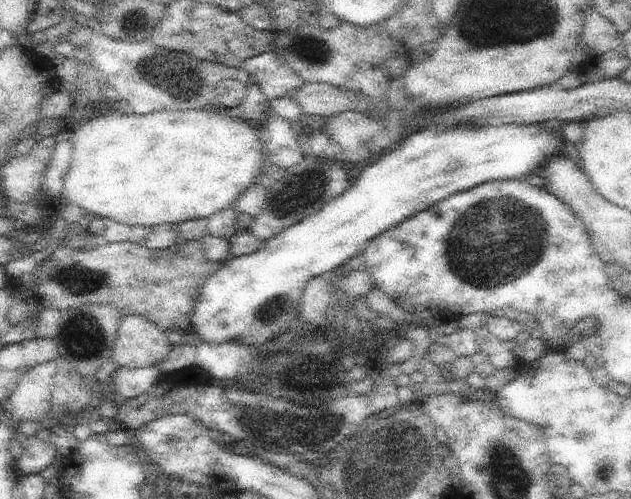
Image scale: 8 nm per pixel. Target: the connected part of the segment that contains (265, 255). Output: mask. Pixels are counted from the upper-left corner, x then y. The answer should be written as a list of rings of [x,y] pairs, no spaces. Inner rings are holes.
[[[474,123],[466,124],[451,124],[444,126],[443,124],[431,125],[419,129],[415,129],[415,133],[411,133],[407,139],[403,139],[403,143],[396,149],[392,148],[386,151],[386,154],[381,158],[367,165],[363,169],[361,175],[353,181],[353,185],[342,195],[337,196],[335,199],[329,200],[322,208],[321,211],[314,213],[308,218],[302,219],[301,222],[295,223],[284,230],[281,230],[278,234],[275,234],[272,238],[265,241],[264,246],[252,254],[242,256],[231,256],[225,261],[222,266],[210,275],[204,286],[201,288],[200,296],[197,298],[197,303],[193,308],[193,315],[191,315],[191,328],[205,343],[209,344],[222,344],[225,342],[239,342],[248,346],[261,346],[267,344],[270,340],[273,340],[276,336],[281,336],[285,330],[293,329],[300,323],[300,303],[302,300],[302,293],[304,287],[314,277],[321,276],[327,271],[333,271],[343,265],[347,259],[350,259],[365,249],[365,246],[369,243],[370,239],[376,238],[383,230],[388,230],[390,227],[396,226],[405,219],[412,215],[418,214],[420,211],[434,206],[441,200],[447,199],[449,196],[455,195],[459,192],[467,191],[472,187],[481,185],[485,182],[501,181],[501,180],[514,180],[522,179],[525,175],[533,173],[535,170],[540,170],[541,163],[543,161],[548,162],[547,157],[553,154],[559,154],[557,151],[561,149],[561,135],[555,133],[555,131],[543,131],[539,129],[537,125],[525,125],[525,124],[507,124],[500,126],[478,126]]]

